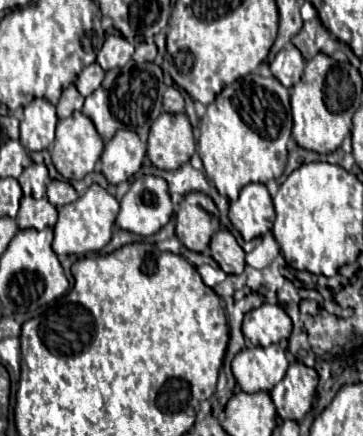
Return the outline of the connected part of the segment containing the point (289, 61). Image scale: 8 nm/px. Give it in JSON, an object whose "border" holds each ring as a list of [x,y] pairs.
{"border":[[[288,43],[270,63],[272,75],[288,89],[298,83],[298,79],[302,77],[302,69],[304,69],[304,59],[292,43]]]}

